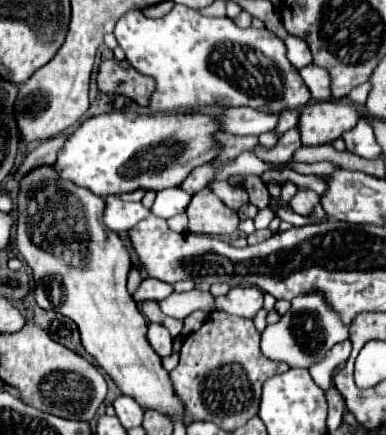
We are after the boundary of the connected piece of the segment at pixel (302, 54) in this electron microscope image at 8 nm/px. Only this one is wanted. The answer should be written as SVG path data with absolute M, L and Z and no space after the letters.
M288 35L284 39L284 45L288 49L288 61L296 67L296 69L302 69L306 65L312 63L312 55L310 55L310 49L306 45L306 41L302 41L300 37L294 37L294 35Z

